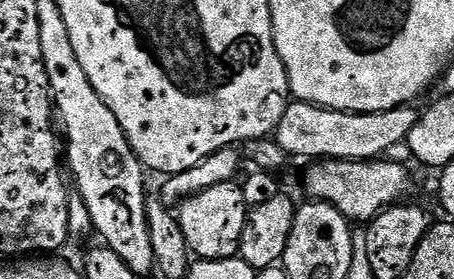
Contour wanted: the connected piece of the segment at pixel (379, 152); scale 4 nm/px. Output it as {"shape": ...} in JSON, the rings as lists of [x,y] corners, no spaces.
{"shape":[[[294,102],[288,108],[288,125],[290,124],[290,144],[288,143],[288,151],[291,157],[297,156],[314,156],[310,158],[325,158],[327,160],[377,160],[387,155],[386,151],[389,148],[394,148],[399,143],[400,145],[405,141],[406,135],[412,130],[412,126],[416,126],[419,113],[413,112],[413,107],[407,106],[405,108],[394,108],[391,112],[334,112],[330,108],[320,108],[316,104],[303,104],[301,102]]]}

